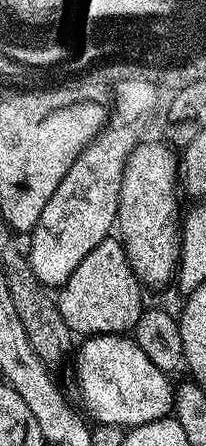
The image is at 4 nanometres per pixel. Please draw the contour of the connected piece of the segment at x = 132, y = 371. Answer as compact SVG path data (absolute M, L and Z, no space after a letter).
M93 334L85 337L75 351L76 386L80 389L79 405L93 423L114 424L131 428L165 417L171 411L174 386L131 337L122 334Z

